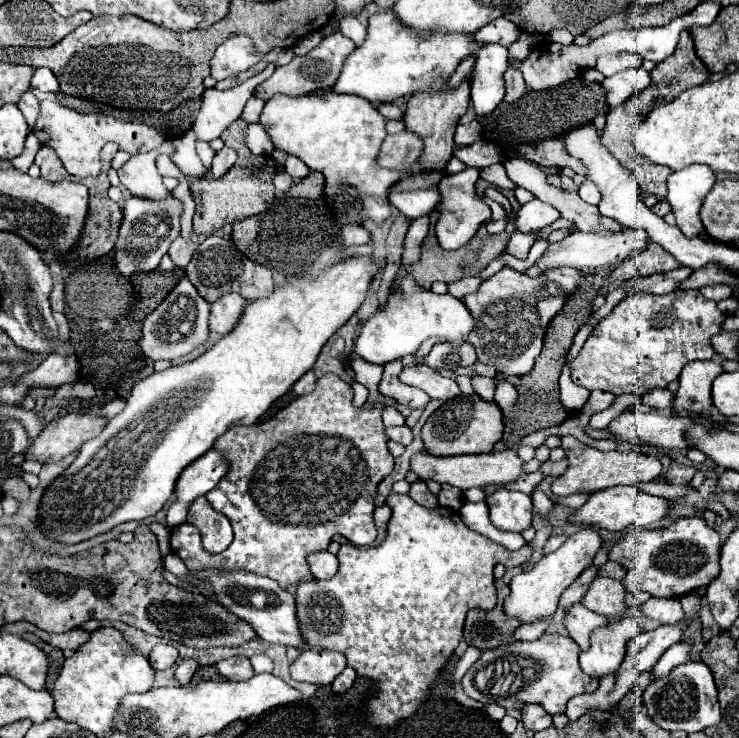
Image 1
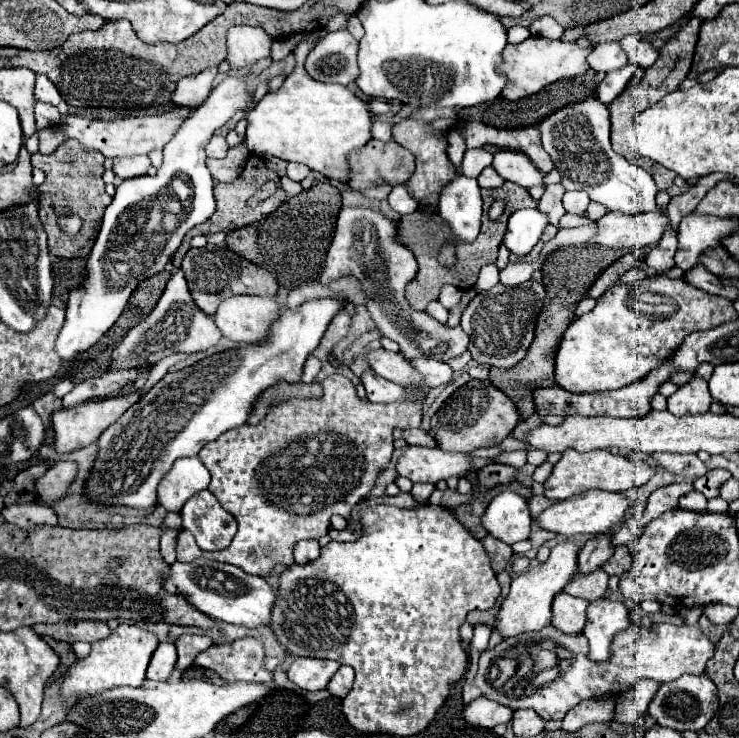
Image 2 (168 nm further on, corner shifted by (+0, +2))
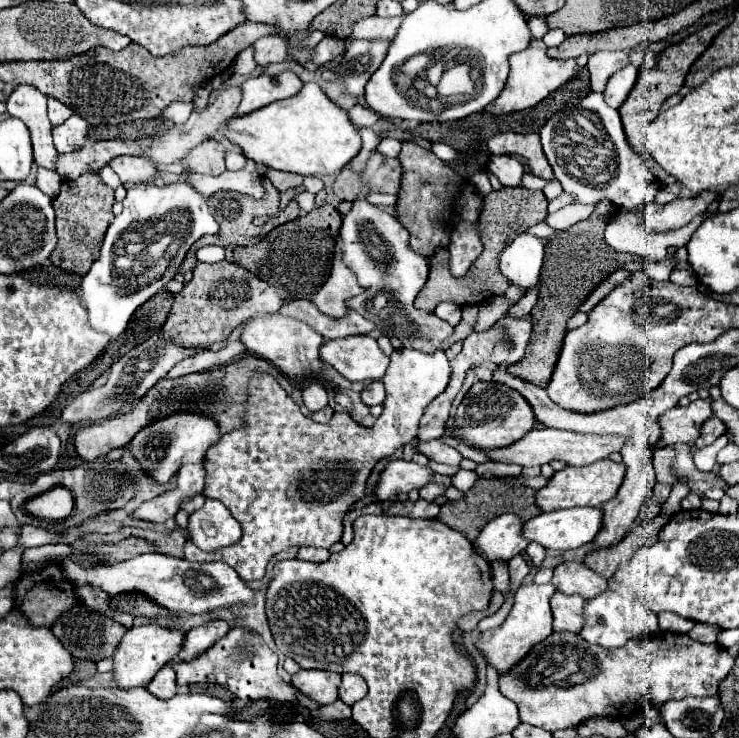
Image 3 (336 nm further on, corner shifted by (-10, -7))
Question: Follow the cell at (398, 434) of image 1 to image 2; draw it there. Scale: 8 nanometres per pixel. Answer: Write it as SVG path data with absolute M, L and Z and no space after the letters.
M403 430L403 438L407 444L417 444L417 446L437 446L433 436L423 430Z

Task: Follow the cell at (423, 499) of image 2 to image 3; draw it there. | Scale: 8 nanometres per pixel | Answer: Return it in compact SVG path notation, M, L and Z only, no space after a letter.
M435 475L435 479L431 479L431 483L427 483L427 485L423 485L423 487L419 489L419 493L421 493L421 497L423 497L425 501L433 501L435 497L439 497L439 495L445 493L445 489L447 489L449 483L451 483L449 477L445 477L445 475Z

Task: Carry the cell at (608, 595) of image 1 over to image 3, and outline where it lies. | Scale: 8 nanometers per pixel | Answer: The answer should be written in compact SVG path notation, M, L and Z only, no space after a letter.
M565 561L553 569L551 585L555 585L557 591L565 595L579 595L583 599L591 599L607 589L607 579L603 579L599 573L591 571L583 563Z

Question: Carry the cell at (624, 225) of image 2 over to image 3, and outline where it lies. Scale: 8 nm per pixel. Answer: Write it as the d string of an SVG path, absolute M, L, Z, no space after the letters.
M703 191L697 197L689 199L675 199L667 205L649 203L645 209L641 209L641 215L645 223L655 231L669 231L685 227L695 215L701 215L707 211L707 207L717 199L715 191Z

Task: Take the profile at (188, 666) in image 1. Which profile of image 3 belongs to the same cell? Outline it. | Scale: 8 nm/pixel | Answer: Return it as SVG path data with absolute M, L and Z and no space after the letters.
M211 621L207 625L199 625L193 627L187 637L185 637L185 647L183 651L177 655L179 659L193 659L195 655L203 653L205 649L209 649L215 641L219 641L227 631L231 629L231 625L227 621Z

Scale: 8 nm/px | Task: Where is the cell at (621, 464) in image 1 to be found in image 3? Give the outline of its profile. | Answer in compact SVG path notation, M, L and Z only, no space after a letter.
M603 459L585 467L565 467L557 471L543 489L535 491L535 505L541 511L555 511L555 509L567 509L577 505L601 507L603 503L615 497L617 489L623 483L623 477L625 477L625 465L613 463L611 459Z

